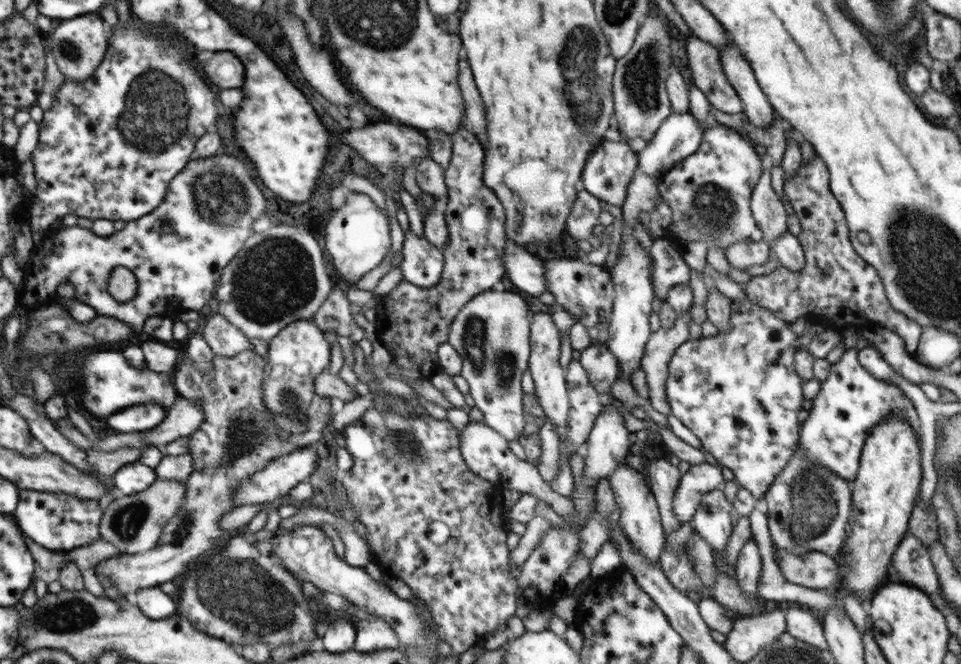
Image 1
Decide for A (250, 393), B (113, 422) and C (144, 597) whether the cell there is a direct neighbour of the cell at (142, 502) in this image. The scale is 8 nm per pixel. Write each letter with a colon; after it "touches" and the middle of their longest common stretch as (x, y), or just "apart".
A: touches (161, 529)
B: apart
C: apart

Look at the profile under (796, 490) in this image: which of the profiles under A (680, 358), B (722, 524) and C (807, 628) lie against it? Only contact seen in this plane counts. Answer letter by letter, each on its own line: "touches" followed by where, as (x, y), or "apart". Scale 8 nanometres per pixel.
A: touches (781, 472)
B: apart
C: apart

